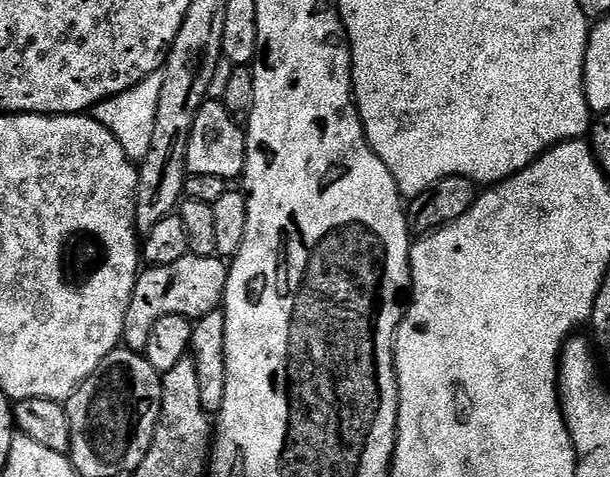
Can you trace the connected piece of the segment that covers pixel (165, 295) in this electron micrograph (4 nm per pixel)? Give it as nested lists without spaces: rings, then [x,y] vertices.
[[[189,253],[170,265],[149,266],[141,270],[132,294],[132,304],[126,313],[123,342],[133,351],[147,352],[152,327],[162,317],[167,315],[199,317],[217,310],[224,302],[228,268],[229,264],[223,258]]]

